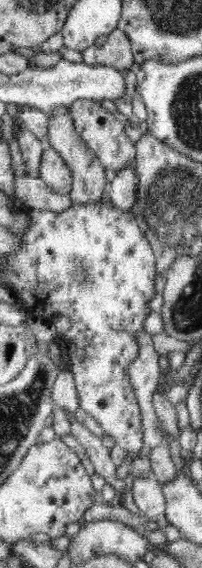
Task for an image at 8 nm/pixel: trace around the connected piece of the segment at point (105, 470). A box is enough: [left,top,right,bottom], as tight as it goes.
[82,428,126,495]

